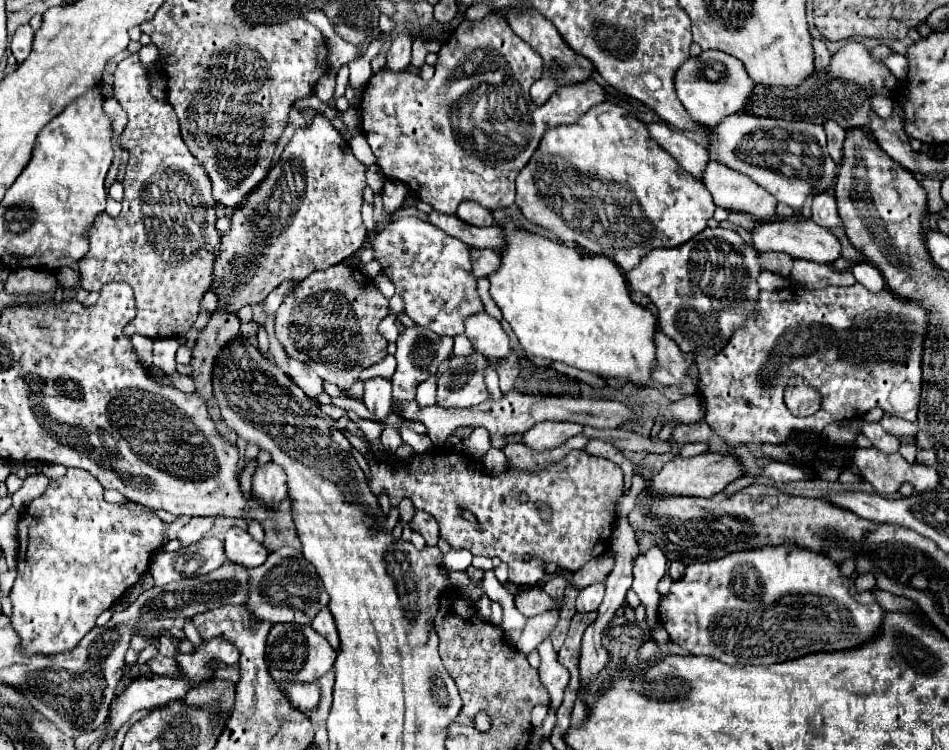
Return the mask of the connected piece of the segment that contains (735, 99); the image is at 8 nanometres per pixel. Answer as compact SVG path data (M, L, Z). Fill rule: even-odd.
M703 51L699 57L689 57L675 73L675 89L687 113L709 129L717 127L729 115L745 113L749 101L753 101L753 83L745 67L739 59L721 51Z

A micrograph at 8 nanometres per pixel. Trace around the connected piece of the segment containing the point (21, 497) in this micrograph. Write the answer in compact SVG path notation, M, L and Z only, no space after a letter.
M35 473L35 475L27 475L21 489L17 493L13 493L13 507L19 509L19 513L23 513L23 509L35 499L39 497L45 487L47 487L49 479L43 473Z

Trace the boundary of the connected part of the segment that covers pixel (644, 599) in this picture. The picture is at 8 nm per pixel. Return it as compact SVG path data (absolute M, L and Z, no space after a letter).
M653 547L647 553L641 553L633 563L633 591L647 609L647 625L655 629L659 625L659 601L657 583L667 573L667 561L661 549Z

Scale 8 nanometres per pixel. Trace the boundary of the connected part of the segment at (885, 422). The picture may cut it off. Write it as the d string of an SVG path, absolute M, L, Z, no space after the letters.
M883 415L883 419L879 421L883 425L883 429L895 437L905 437L905 435L915 435L917 433L917 425L893 415Z

